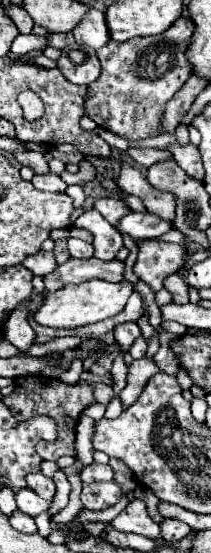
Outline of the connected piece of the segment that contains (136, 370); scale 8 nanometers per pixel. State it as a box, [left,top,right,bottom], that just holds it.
[120,334,158,408]

